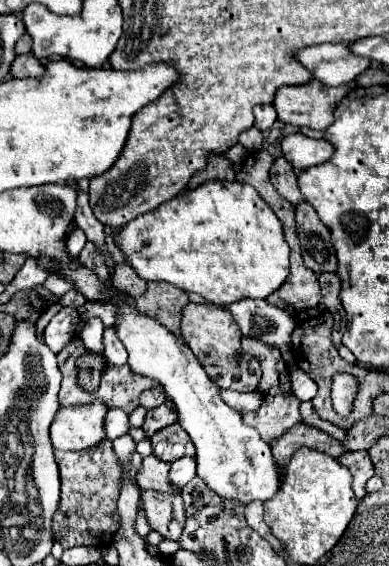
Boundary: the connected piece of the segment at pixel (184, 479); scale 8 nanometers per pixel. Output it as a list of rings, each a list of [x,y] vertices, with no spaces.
[[[179,458],[171,462],[171,482],[183,488],[189,480],[195,478],[195,458]]]

